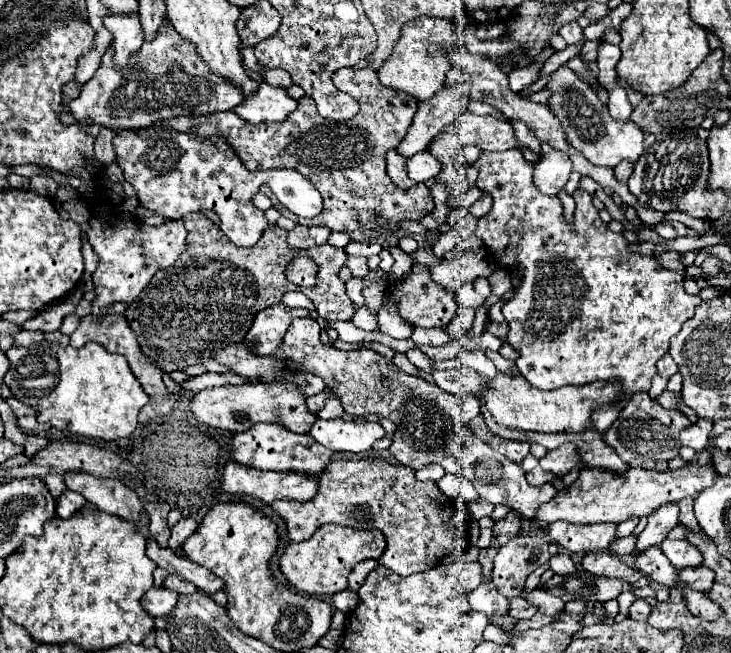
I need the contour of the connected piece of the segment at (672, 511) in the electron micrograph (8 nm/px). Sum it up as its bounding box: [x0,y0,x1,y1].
[633,503,679,553]

